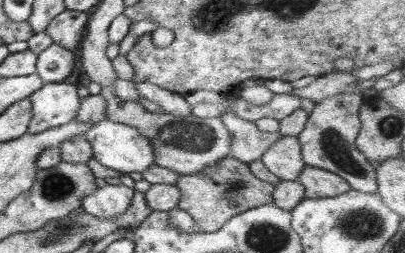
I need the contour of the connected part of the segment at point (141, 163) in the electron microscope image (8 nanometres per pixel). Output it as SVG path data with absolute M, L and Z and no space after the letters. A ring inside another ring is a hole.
M109 119L101 120L93 123L85 131L84 137L91 144L93 158L103 166L117 170L117 172L138 176L155 163L155 150L151 146L150 140L147 140L147 137L143 136L137 128L128 124L121 124Z

